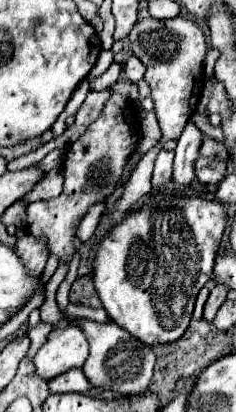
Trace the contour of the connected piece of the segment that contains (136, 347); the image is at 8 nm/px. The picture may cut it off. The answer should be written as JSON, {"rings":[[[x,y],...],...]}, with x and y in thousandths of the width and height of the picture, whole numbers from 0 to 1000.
{"rings":[[[301,774],[292,784],[343,794],[377,828],[377,876],[360,876],[352,905],[394,939],[530,959],[581,959],[623,944],[657,886],[657,857],[631,837],[606,837],[479,779],[411,784],[386,774]]]}

